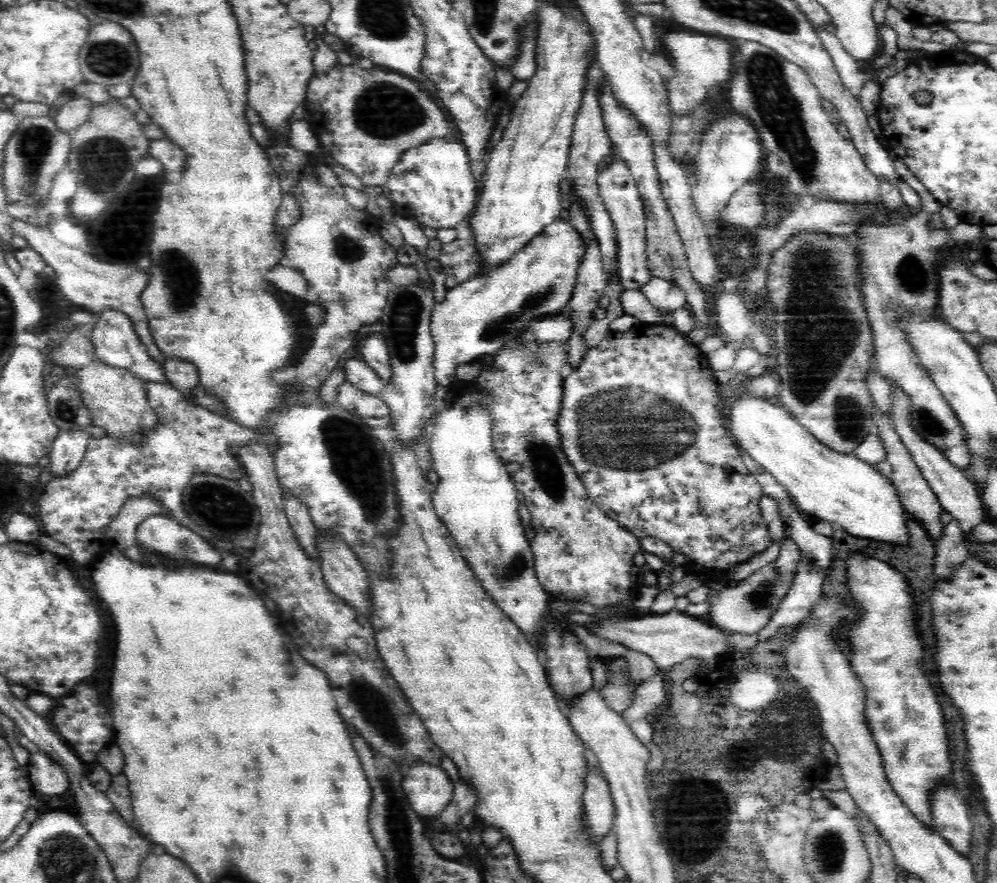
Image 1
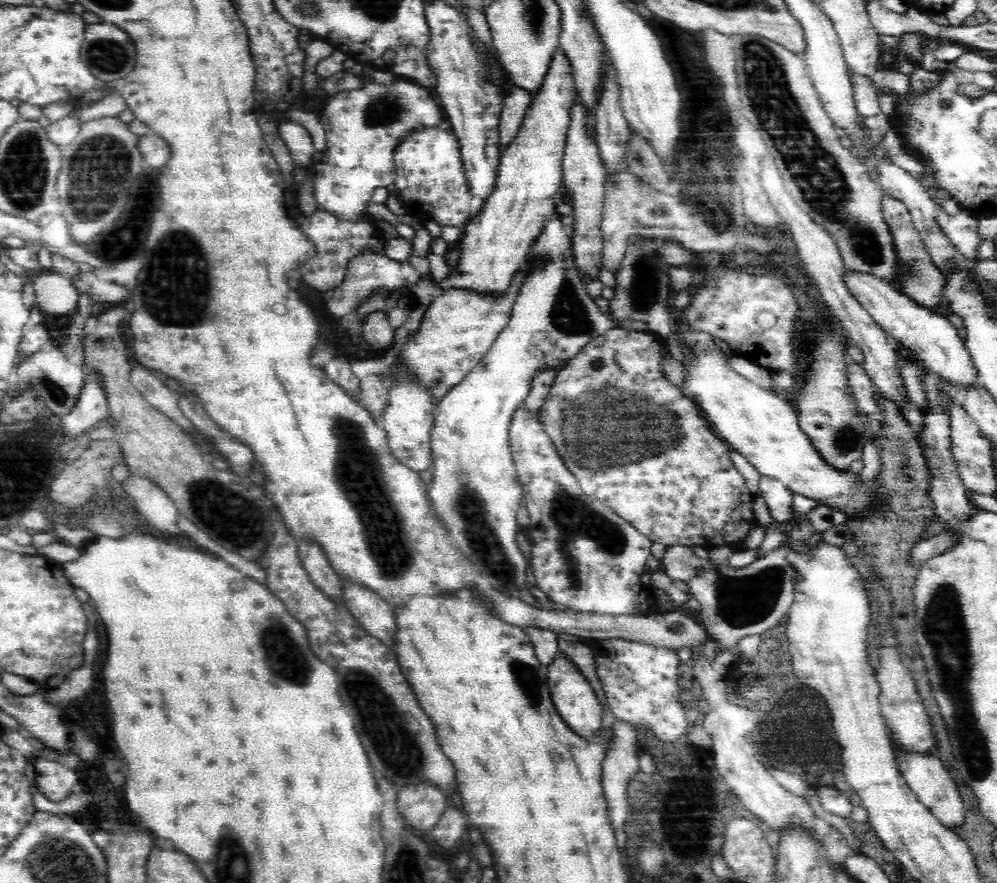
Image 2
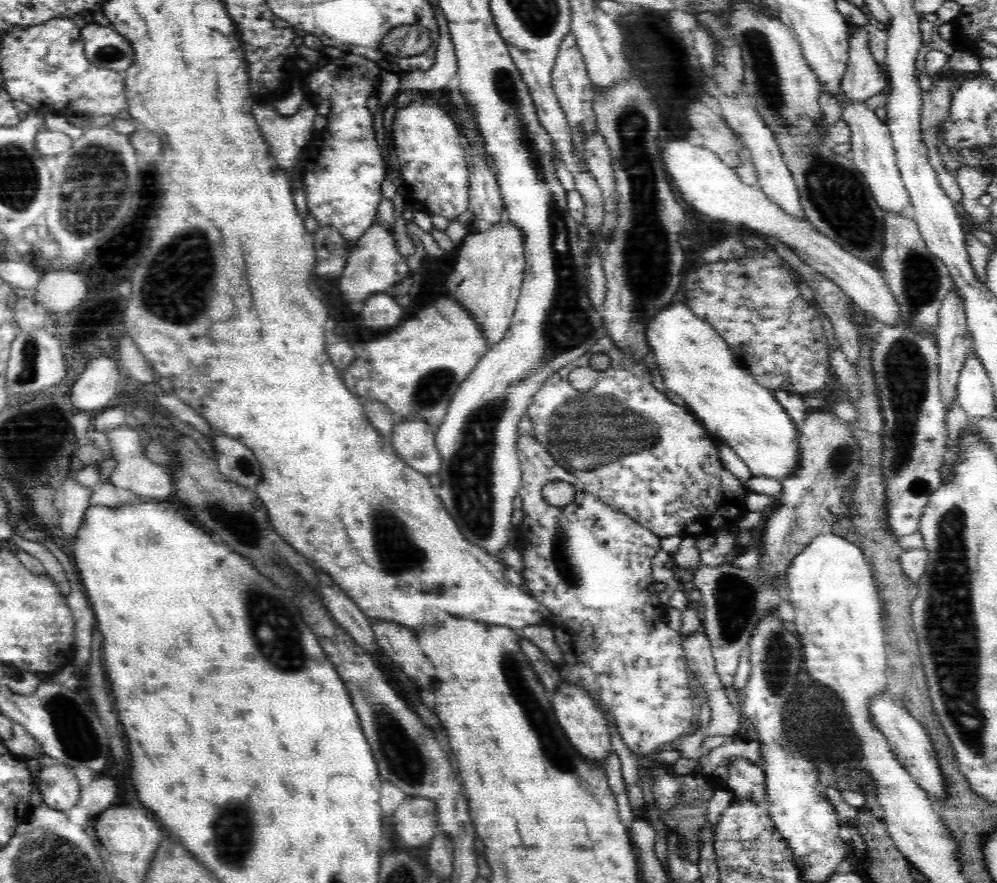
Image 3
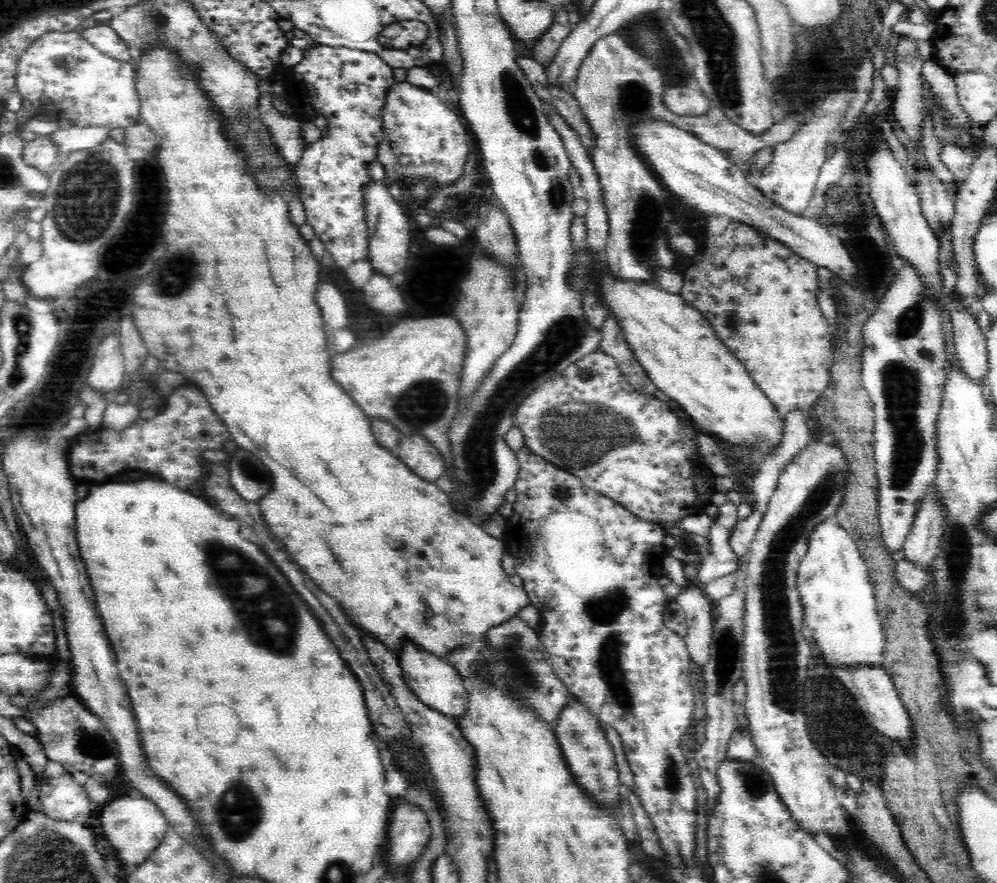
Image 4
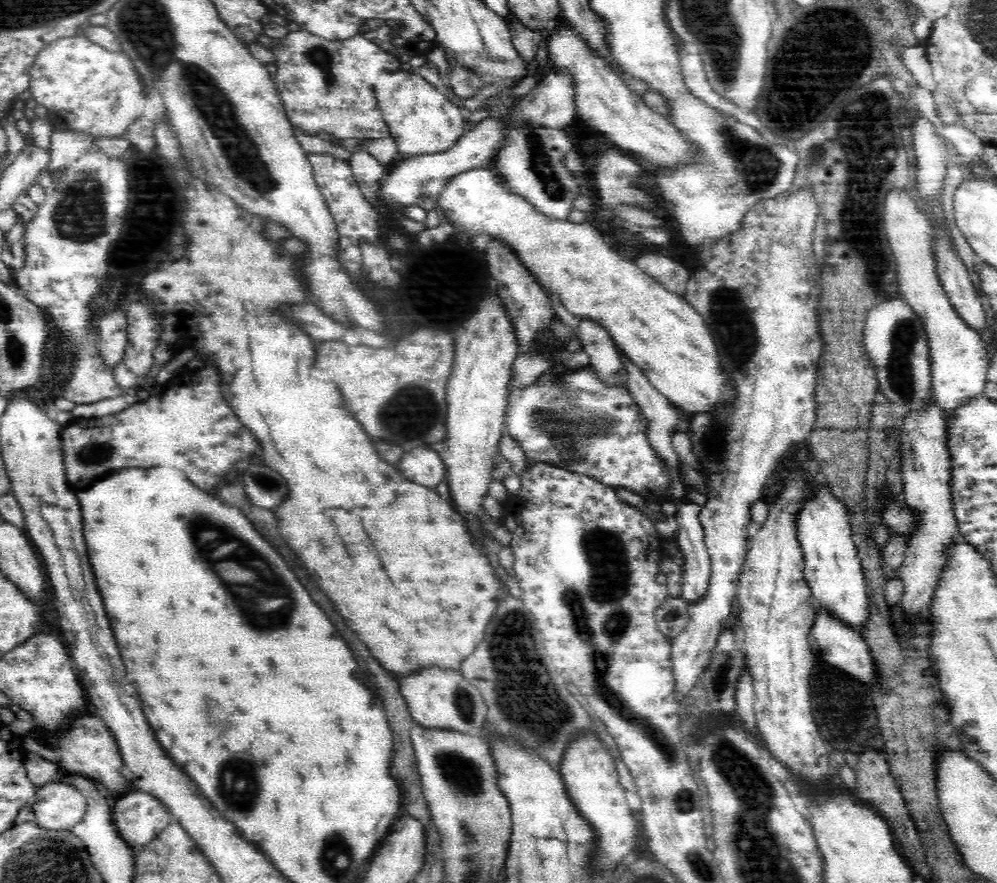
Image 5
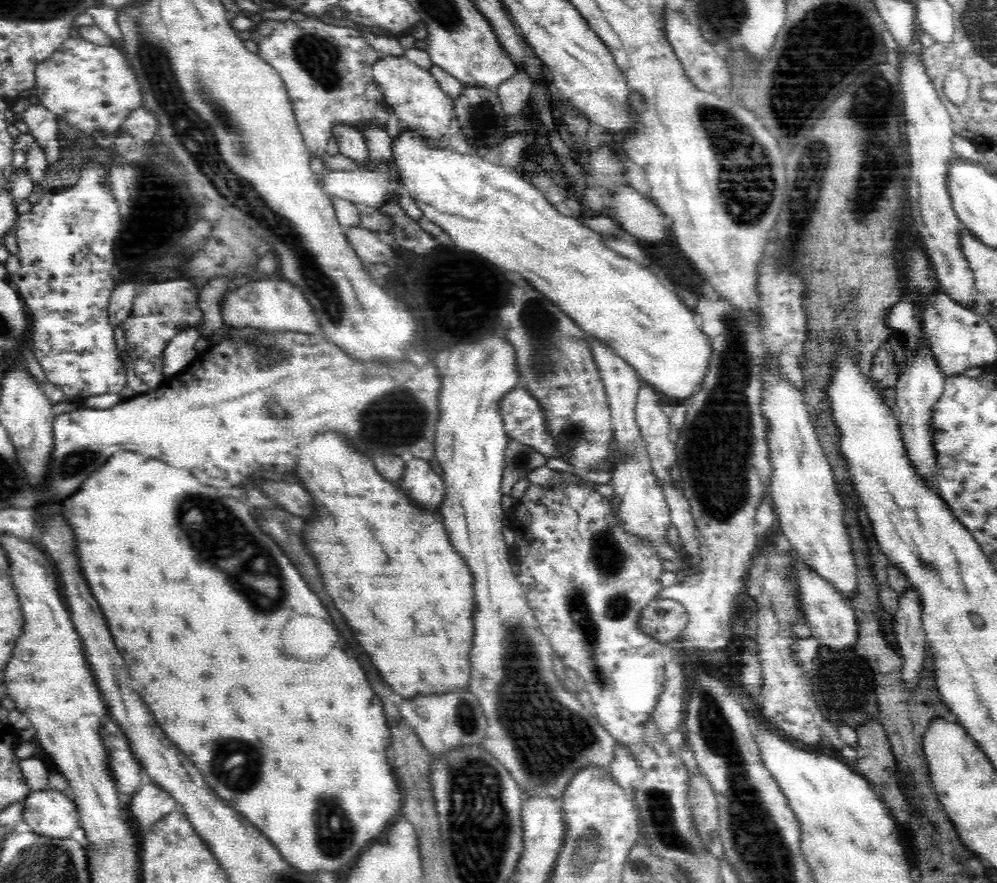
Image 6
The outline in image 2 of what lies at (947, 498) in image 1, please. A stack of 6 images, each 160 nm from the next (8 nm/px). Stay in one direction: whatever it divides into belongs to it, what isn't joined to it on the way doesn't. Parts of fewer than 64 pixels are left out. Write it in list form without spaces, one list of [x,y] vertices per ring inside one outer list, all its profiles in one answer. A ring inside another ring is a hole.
[[[762,160],[762,168],[760,168],[760,180],[762,180],[762,188],[768,194],[772,206],[774,206],[778,216],[783,222],[783,226],[792,232],[792,238],[797,248],[798,256],[802,260],[802,266],[807,271],[808,277],[814,280],[814,285],[818,287],[818,292],[822,296],[822,300],[828,305],[832,314],[839,318],[840,324],[847,330],[847,337],[851,344],[856,345],[862,354],[864,354],[863,366],[865,371],[872,379],[877,393],[882,397],[886,397],[888,401],[894,403],[894,407],[902,413],[904,420],[916,428],[917,435],[925,425],[926,411],[919,411],[919,408],[909,401],[904,392],[903,377],[900,368],[897,367],[897,354],[895,344],[890,335],[870,316],[870,313],[854,298],[854,295],[845,285],[844,276],[846,276],[846,266],[842,255],[836,246],[836,243],[830,238],[830,233],[820,225],[817,225],[810,215],[802,211],[792,200],[792,195],[788,194],[788,190],[784,190],[784,178],[780,178],[780,171],[776,170],[772,160]]]

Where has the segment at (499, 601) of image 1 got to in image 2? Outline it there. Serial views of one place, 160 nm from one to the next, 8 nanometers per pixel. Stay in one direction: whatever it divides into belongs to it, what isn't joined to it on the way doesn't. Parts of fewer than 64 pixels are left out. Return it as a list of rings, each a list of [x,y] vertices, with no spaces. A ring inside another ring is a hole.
[[[556,213],[544,225],[543,232],[529,250],[527,259],[534,262],[539,258],[539,261],[537,265],[530,265],[525,272],[526,276],[515,298],[508,324],[496,337],[485,357],[462,382],[453,386],[444,398],[440,398],[437,403],[439,413],[431,432],[434,479],[428,491],[433,509],[442,518],[458,548],[482,574],[482,580],[488,584],[484,588],[496,589],[496,592],[506,596],[518,596],[522,588],[527,588],[526,558],[520,554],[520,548],[514,540],[518,532],[516,511],[523,500],[523,489],[508,442],[508,426],[512,422],[512,414],[518,406],[523,406],[536,374],[551,370],[560,362],[574,358],[592,338],[617,326],[617,323],[602,313],[594,298],[588,295],[572,253],[571,235],[564,230],[560,216],[561,213]]]

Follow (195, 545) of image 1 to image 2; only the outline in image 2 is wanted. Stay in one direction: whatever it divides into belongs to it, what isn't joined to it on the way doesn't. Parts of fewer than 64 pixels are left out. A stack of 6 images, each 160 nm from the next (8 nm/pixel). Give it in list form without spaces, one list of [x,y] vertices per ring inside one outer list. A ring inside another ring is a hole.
[[[132,475],[121,484],[128,497],[136,503],[144,520],[148,520],[154,530],[164,532],[168,536],[184,536],[178,528],[178,510],[161,491],[160,486],[154,486],[152,481]]]

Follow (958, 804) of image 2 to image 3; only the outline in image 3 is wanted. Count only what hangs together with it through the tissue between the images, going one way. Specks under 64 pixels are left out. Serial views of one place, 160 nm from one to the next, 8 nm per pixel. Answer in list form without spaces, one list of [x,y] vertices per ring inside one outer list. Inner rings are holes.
[[[887,690],[872,700],[870,709],[875,726],[878,726],[880,732],[887,738],[890,750],[899,759],[900,764],[914,777],[929,797],[943,801],[947,797],[947,779],[943,777],[938,756],[924,727],[920,726],[920,723],[902,705],[897,704]]]

